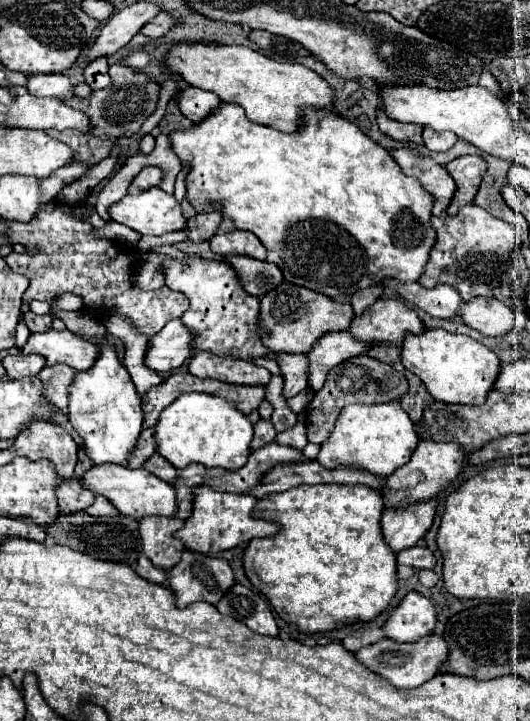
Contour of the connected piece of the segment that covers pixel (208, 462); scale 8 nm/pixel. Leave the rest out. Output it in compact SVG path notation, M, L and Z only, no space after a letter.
M185 393L177 397L161 415L155 425L157 453L163 455L175 469L183 469L189 463L201 463L205 467L221 467L227 471L241 469L249 457L249 443L253 439L251 421L235 409L227 399L203 393Z

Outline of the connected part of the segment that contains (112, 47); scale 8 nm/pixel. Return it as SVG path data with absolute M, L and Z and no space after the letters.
M137 1L125 9L121 9L119 13L115 13L105 27L101 29L99 37L95 39L93 47L87 53L87 61L85 65L89 65L93 59L99 57L107 57L117 53L121 47L125 47L133 35L137 35L141 31L141 27L145 23L149 23L155 15L159 13L159 7L147 1Z

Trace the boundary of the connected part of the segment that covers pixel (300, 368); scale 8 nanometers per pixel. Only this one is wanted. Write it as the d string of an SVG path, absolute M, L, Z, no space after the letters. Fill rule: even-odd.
M277 353L277 365L283 373L285 387L283 387L283 397L291 399L303 389L307 389L307 367L309 361L305 355L295 355L295 353Z

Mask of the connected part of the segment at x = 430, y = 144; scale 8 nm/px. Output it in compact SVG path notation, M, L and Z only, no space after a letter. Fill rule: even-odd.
M425 127L423 129L423 141L425 141L425 147L429 151L449 151L457 143L457 137L451 131L437 133L437 131Z

